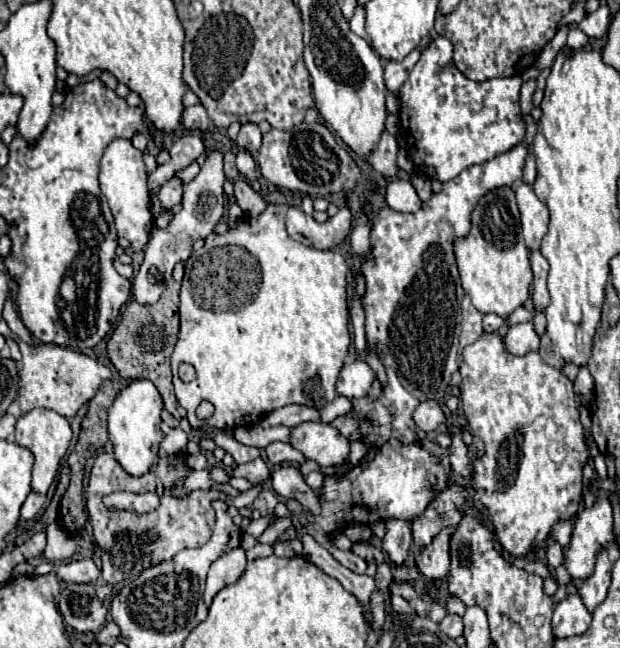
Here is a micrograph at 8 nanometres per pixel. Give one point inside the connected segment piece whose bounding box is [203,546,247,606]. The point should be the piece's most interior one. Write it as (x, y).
(227, 569)

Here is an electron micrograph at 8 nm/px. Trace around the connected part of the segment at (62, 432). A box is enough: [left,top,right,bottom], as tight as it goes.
[13,408,71,494]

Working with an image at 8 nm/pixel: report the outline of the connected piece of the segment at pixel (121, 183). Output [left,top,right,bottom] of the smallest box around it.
[99,138,153,252]

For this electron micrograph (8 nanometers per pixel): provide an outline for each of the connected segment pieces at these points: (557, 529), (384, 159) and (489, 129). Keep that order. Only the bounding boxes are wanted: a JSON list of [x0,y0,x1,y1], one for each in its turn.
[[551,520,573,548],[369,132,399,178],[401,36,526,182]]

